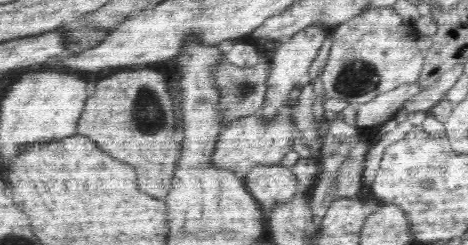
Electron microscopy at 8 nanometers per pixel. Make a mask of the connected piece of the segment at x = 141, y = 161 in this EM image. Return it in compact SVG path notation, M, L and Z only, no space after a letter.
M118 71L93 85L77 123L80 135L98 143L110 157L132 165L140 177L140 189L152 197L162 197L171 191L179 155L179 135L175 129L175 110L170 95L162 71Z

